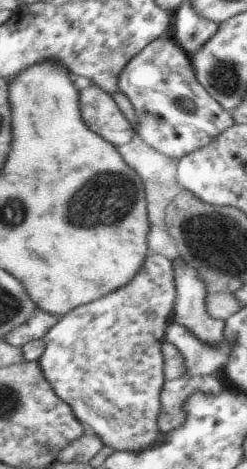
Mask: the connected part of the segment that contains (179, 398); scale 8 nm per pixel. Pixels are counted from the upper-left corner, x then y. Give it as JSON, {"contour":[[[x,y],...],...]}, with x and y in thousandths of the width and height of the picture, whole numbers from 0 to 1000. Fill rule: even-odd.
{"contour":[[[781,802],[664,814],[660,874],[648,876],[644,908],[656,921],[680,923],[733,910],[761,891],[761,851],[806,838],[834,844],[883,844],[911,825],[903,806],[862,802]]]}

